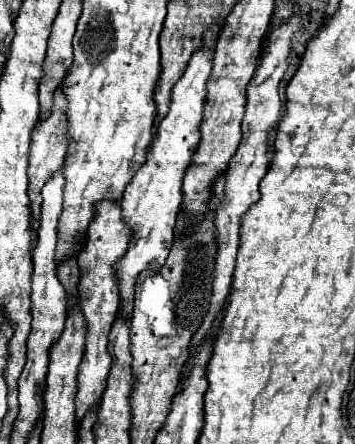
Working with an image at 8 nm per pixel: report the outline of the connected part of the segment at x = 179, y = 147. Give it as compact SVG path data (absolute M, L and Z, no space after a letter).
M218 30L206 32L206 46L194 52L184 76L176 82L172 90L172 104L168 116L160 122L154 142L148 146L146 164L134 174L130 186L124 192L120 202L122 220L132 230L132 238L126 254L114 264L114 272L118 274L120 288L120 314L130 320L132 318L132 300L134 300L134 284L144 270L160 270L168 258L170 246L174 244L174 224L182 202L182 178L190 158L200 142L200 120L206 102L206 78L210 76L210 62L216 46Z

